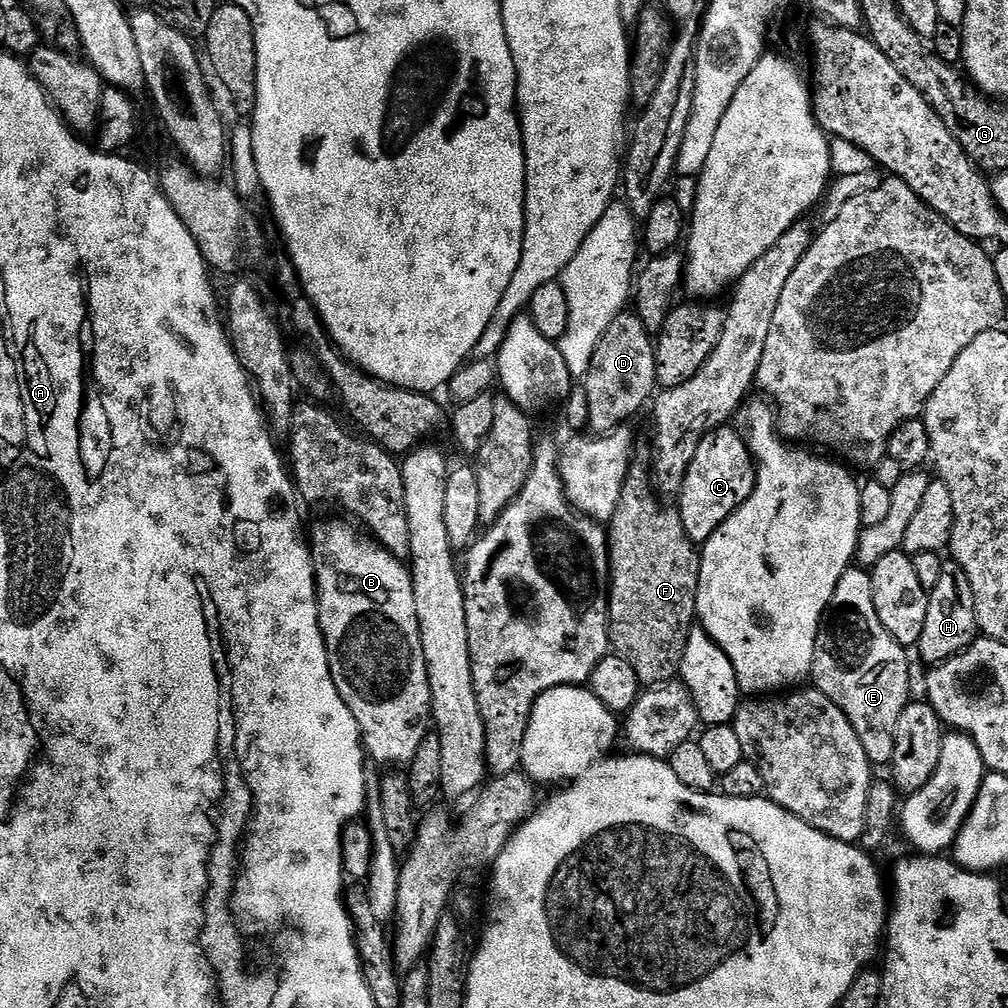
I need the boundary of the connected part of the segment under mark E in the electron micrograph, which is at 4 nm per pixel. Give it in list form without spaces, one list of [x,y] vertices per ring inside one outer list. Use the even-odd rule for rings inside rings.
[[[849,566],[838,578],[838,586],[834,586],[828,609],[820,620],[810,680],[844,711],[874,766],[891,765],[894,758],[894,730],[898,730],[898,718],[902,718],[902,710],[910,703],[908,687],[912,676],[908,673],[908,655],[909,649],[903,648],[882,626],[882,618],[874,610],[871,571]]]

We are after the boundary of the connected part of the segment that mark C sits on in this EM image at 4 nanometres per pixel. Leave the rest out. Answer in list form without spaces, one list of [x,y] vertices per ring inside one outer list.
[[[735,427],[716,428],[706,434],[698,446],[698,454],[694,454],[694,462],[690,462],[690,470],[686,470],[686,478],[678,493],[678,511],[693,544],[703,546],[714,530],[742,507],[754,489],[756,462]]]

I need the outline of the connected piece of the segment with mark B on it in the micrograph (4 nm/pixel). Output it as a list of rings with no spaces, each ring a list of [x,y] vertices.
[[[324,520],[316,529],[310,532],[310,551],[312,562],[316,570],[316,601],[318,602],[318,618],[320,629],[326,642],[328,661],[330,662],[330,674],[334,678],[334,686],[338,686],[338,694],[342,694],[342,702],[354,714],[354,718],[360,727],[360,735],[364,741],[364,750],[369,757],[372,756],[380,764],[392,764],[388,766],[407,766],[412,763],[414,754],[418,754],[418,746],[426,738],[432,724],[432,699],[430,698],[430,682],[426,674],[426,658],[422,650],[422,638],[420,637],[420,623],[418,622],[418,610],[414,606],[414,586],[409,565],[403,559],[388,552],[380,543],[377,543],[371,535],[365,534],[355,523],[344,520]]]

